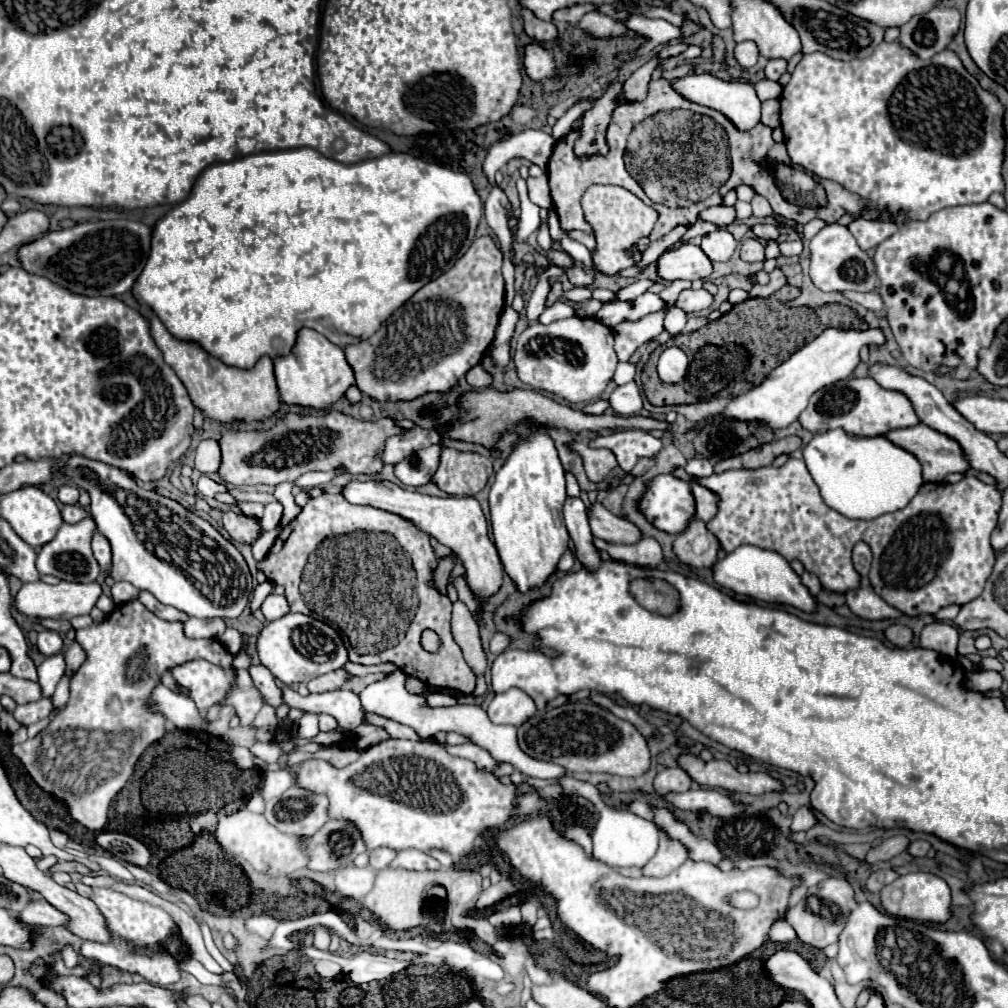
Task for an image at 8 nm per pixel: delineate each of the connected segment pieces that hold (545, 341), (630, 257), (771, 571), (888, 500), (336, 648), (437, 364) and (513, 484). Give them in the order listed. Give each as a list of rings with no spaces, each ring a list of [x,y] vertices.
[[[578,315],[552,321],[550,325],[534,323],[518,339],[512,361],[520,381],[530,383],[536,389],[554,393],[570,403],[598,399],[600,393],[614,377],[616,353],[614,333],[596,319],[582,319]]]
[[[592,185],[590,189],[586,189],[582,197],[582,209],[584,209],[586,219],[596,229],[598,249],[596,253],[592,253],[592,259],[598,271],[606,275],[614,275],[620,269],[632,267],[640,259],[640,253],[632,249],[640,237],[646,237],[652,231],[656,223],[656,209],[640,201],[628,189],[610,187],[610,185]]]
[[[740,545],[736,551],[720,557],[718,563],[714,565],[714,581],[720,587],[732,589],[738,595],[746,595],[746,597],[752,597],[758,601],[790,605],[790,607],[796,607],[806,613],[816,613],[816,609],[818,609],[816,597],[802,583],[800,575],[790,567],[790,563],[780,553],[760,549],[754,545]]]
[[[844,429],[824,431],[804,445],[804,461],[824,503],[848,519],[874,519],[904,509],[924,483],[920,461],[884,435],[854,437]]]
[[[286,613],[284,617],[266,623],[258,635],[256,649],[260,663],[268,667],[272,675],[284,685],[294,685],[302,681],[308,683],[314,677],[344,667],[344,663],[348,661],[348,653],[340,635],[330,625],[302,613]]]
[[[482,235],[472,241],[470,249],[456,261],[452,269],[442,273],[438,279],[424,285],[412,295],[398,311],[390,315],[388,321],[366,341],[358,345],[348,345],[346,359],[354,369],[356,387],[362,395],[374,401],[412,401],[426,393],[446,393],[450,391],[470,367],[474,367],[490,347],[494,339],[500,313],[504,311],[504,277],[502,277],[502,251],[490,235]]]
[[[518,425],[514,431],[520,433],[520,445],[514,449],[514,453],[510,453],[504,467],[496,473],[494,485],[490,489],[490,515],[494,543],[498,547],[504,571],[514,581],[520,593],[528,593],[544,585],[548,577],[558,571],[558,561],[570,545],[570,535],[566,533],[566,523],[562,521],[562,501],[566,501],[566,479],[562,463],[546,429],[530,431],[530,427],[526,425]]]

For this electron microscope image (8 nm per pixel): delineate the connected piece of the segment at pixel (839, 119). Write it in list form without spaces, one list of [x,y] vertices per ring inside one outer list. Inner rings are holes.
[[[882,41],[882,45],[878,45],[878,49],[866,57],[866,59],[854,59],[854,61],[838,61],[832,59],[824,53],[812,53],[812,55],[802,55],[800,63],[796,65],[790,83],[784,87],[782,95],[782,113],[780,113],[780,121],[782,121],[782,131],[784,131],[784,143],[788,147],[788,155],[792,159],[794,165],[804,167],[808,173],[820,177],[820,179],[832,179],[836,183],[840,183],[844,189],[868,199],[876,209],[888,209],[892,213],[904,211],[906,215],[898,215],[896,221],[902,223],[904,219],[926,219],[930,213],[944,209],[944,207],[952,207],[952,205],[966,205],[966,203],[982,203],[988,201],[990,193],[994,191],[1004,191],[1004,181],[1000,175],[1000,167],[1002,167],[1002,159],[1004,159],[1004,129],[1002,129],[1002,115],[1004,115],[1004,107],[1000,105],[1000,101],[984,91],[978,81],[966,73],[966,69],[962,67],[960,59],[956,57],[956,53],[952,51],[942,51],[936,53],[930,59],[916,59],[908,49],[900,47],[896,41],[894,43],[886,43]]]

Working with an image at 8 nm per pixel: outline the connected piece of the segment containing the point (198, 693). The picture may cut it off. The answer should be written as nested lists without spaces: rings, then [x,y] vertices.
[[[186,661],[186,665],[176,665],[174,669],[170,669],[170,673],[180,685],[192,691],[200,717],[206,721],[202,729],[208,731],[210,729],[210,723],[206,719],[208,709],[226,699],[226,693],[230,693],[230,681],[234,681],[236,671],[222,669],[220,665],[208,661]]]

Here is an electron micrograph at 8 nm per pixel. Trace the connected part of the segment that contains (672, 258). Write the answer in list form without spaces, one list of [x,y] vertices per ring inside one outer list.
[[[682,243],[676,249],[668,249],[658,257],[656,271],[658,277],[664,281],[676,281],[676,279],[696,281],[710,275],[712,263],[698,245]]]

